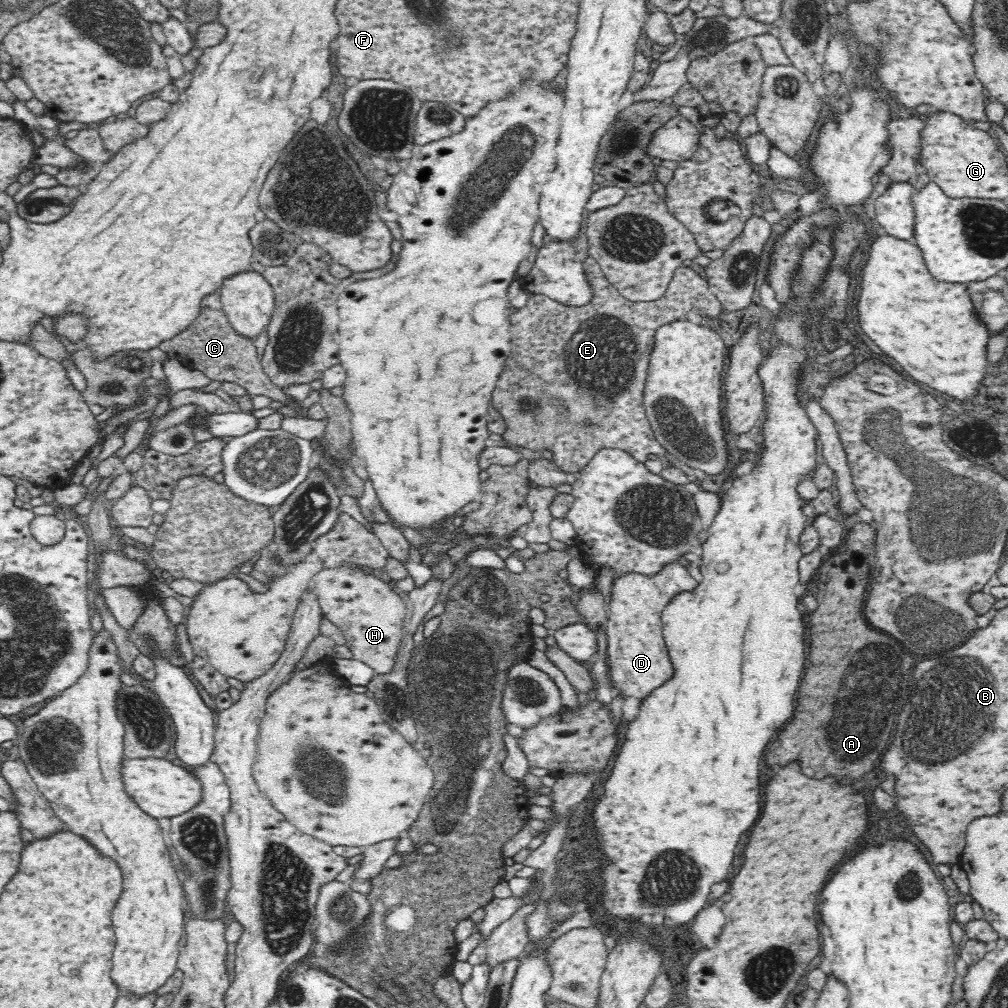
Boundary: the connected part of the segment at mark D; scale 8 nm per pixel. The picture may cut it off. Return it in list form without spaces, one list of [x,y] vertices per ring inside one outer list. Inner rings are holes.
[[[676,562],[666,564],[651,576],[630,572],[614,579],[605,632],[609,673],[615,694],[633,696],[642,701],[672,678],[672,661],[663,639],[662,612],[677,593],[696,588],[698,579],[694,572]]]

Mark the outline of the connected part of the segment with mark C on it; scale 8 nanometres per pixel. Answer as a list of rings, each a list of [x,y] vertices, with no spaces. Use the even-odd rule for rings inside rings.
[[[212,292],[212,294],[203,296],[202,299],[196,320],[180,334],[168,340],[162,340],[158,344],[160,350],[166,352],[169,358],[200,370],[211,380],[235,382],[252,396],[269,393],[272,400],[284,402],[287,395],[280,390],[280,387],[272,383],[263,371],[263,366],[258,360],[254,339],[234,330],[223,310],[219,293]]]

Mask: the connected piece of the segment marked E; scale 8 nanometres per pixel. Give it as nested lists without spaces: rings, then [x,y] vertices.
[[[587,258],[583,265],[586,281],[592,289],[592,300],[588,304],[570,306],[537,294],[531,295],[522,308],[510,312],[513,350],[491,396],[491,405],[507,424],[506,432],[501,434],[505,442],[537,452],[548,448],[552,450],[556,466],[568,473],[578,473],[599,450],[607,448],[626,451],[640,462],[648,460],[648,454],[668,455],[668,450],[654,436],[642,396],[655,332],[672,320],[686,318],[686,312],[719,318],[723,310],[708,281],[691,267],[681,265],[675,269],[666,292],[660,298],[634,302],[620,294],[594,259]]]

